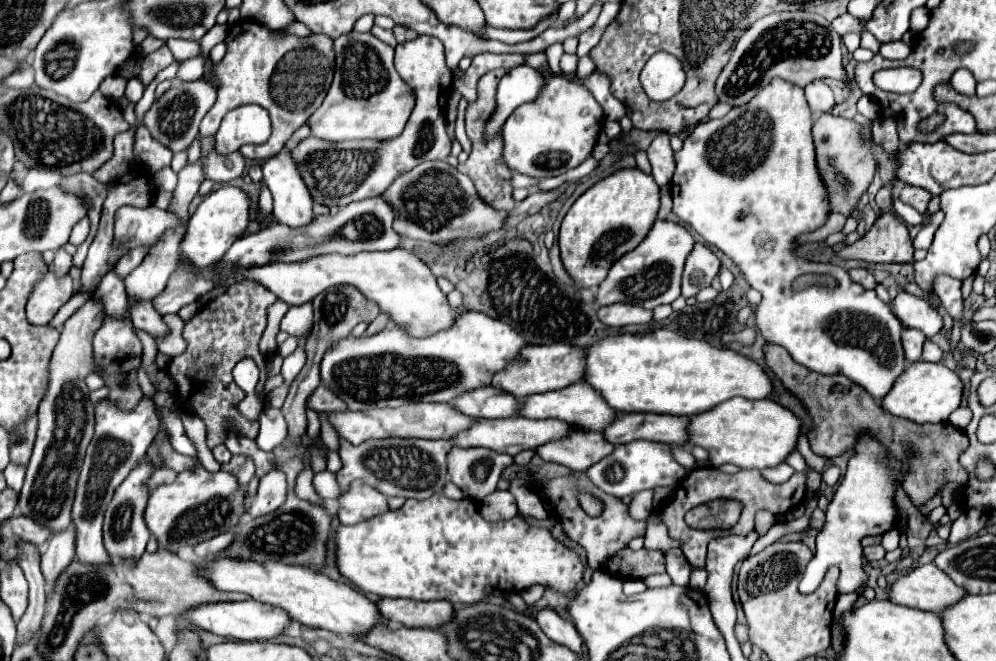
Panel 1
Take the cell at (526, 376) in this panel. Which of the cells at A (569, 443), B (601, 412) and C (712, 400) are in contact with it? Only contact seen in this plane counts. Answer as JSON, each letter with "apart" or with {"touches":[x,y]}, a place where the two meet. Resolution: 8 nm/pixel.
{"A":"apart","B":{"touches":[551,390]},"C":{"touches":[584,363]}}

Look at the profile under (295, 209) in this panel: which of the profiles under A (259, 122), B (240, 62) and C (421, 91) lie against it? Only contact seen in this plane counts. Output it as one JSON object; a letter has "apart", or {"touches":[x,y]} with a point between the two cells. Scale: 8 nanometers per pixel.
{"A":"apart","B":{"touches":[275,154]},"C":{"touches":[301,175]}}

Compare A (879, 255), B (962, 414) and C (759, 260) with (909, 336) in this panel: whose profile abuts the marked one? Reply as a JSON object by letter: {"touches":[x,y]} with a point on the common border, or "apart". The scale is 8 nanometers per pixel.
{"A":"apart","B":"apart","C":{"touches":[903,346]}}

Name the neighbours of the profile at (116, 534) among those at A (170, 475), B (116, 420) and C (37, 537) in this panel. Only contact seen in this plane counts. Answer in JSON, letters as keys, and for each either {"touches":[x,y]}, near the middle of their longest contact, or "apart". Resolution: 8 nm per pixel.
{"A":{"touches":[146,479]},"B":{"touches":[108,505]},"C":"apart"}

